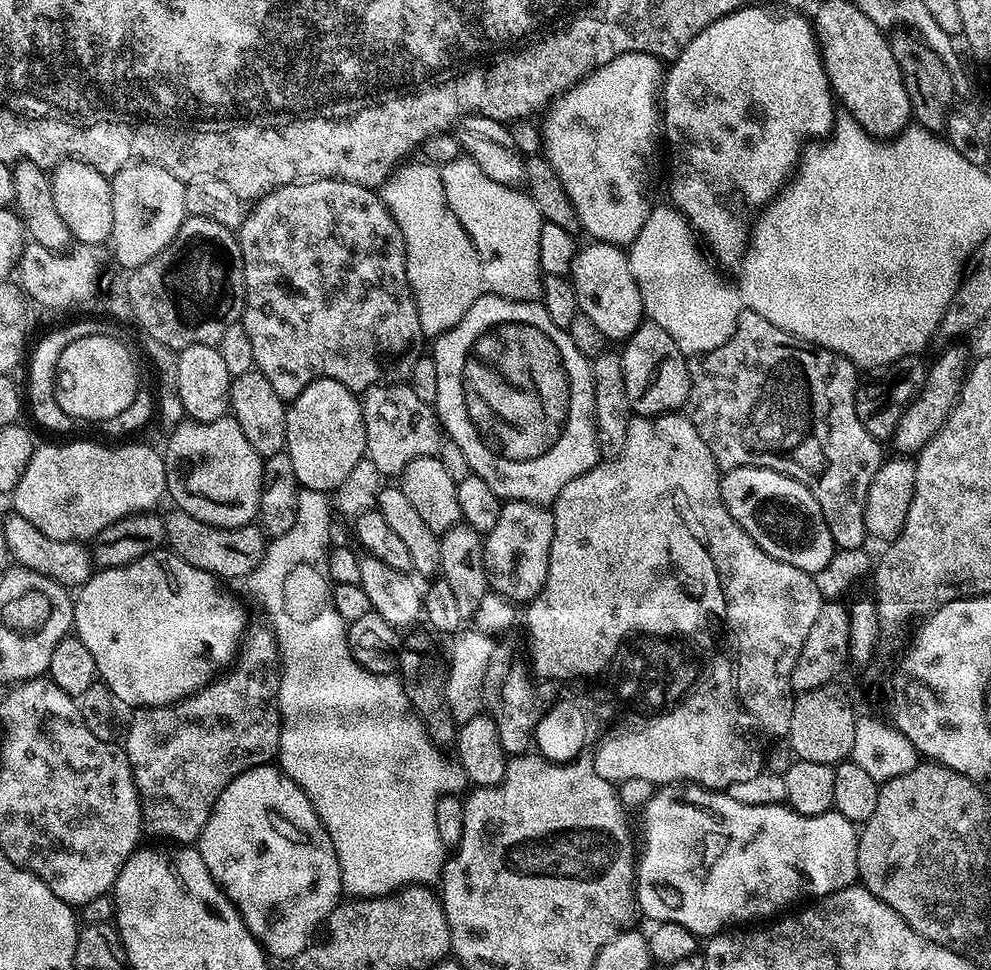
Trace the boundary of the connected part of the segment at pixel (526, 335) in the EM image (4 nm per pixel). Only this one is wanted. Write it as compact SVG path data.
M483 296L473 302L470 310L466 310L458 326L435 337L433 344L436 345L430 349L430 355L432 361L438 366L438 398L434 411L439 419L443 435L453 440L458 450L462 450L462 454L466 454L471 475L482 478L482 482L490 485L490 490L494 490L494 494L498 494L501 501L521 500L541 506L551 505L558 498L562 486L566 486L566 482L574 482L574 478L586 474L598 463L592 365L589 357L581 354L578 346L574 346L567 331L554 326L554 322L550 322L550 314L546 314L543 303L531 300L507 300L501 296Z

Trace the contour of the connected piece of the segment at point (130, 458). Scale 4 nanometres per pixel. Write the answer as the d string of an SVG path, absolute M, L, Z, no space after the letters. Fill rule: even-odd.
M76 440L73 444L64 444L59 448L56 444L41 443L37 447L36 453L30 458L30 466L26 466L26 474L22 474L22 482L18 482L18 486L10 493L10 500L14 507L15 515L26 518L26 522L30 522L30 526L38 526L38 530L42 530L42 534L46 534L48 540L54 540L56 543L70 542L91 542L93 538L102 530L106 530L106 526L110 526L119 520L125 520L127 516L137 514L148 514L153 511L152 508L160 499L165 499L166 489L164 487L164 457L159 451L156 452L148 444L120 444L117 448L107 448L104 444L91 444L88 440Z

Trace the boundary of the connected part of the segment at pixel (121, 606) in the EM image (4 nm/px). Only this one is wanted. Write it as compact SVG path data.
M171 550L147 552L142 558L130 562L126 566L93 571L92 577L85 584L80 585L74 596L75 608L72 620L74 634L82 642L86 642L91 656L94 657L97 677L103 680L106 686L110 686L110 690L123 704L136 708L160 708L163 704L174 704L178 700L185 700L188 696L193 696L195 692L216 680L235 661L240 651L242 641L246 636L246 629L249 627L248 616L244 613L243 606L223 586L225 587L211 572L190 566L190 562L186 562Z

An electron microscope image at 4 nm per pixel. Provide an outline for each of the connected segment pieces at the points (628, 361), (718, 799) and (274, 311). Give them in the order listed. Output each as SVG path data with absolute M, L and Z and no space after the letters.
M641 322L620 352L622 374L626 378L626 398L637 416L662 416L683 409L690 394L689 357L662 330L662 326Z
M681 782L660 786L648 800L644 808L644 844L642 840L642 851L638 856L636 866L636 902L641 913L644 912L652 919L652 922L665 924L666 922L678 922L678 926L686 926L698 938L711 938L733 926L744 926L747 920L760 920L763 916L775 917L783 913L787 904L795 900L807 901L809 898L823 898L843 888L851 888L857 883L858 873L858 839L857 825L850 823L842 814L835 810L829 810L817 816L803 816L787 803L772 805L746 805L745 802L735 801L728 796L727 791L701 788L699 784Z
M301 180L260 197L255 201L253 208L256 209L253 212L251 209L245 215L244 222L238 229L244 263L242 325L250 340L255 371L262 373L270 382L270 386L274 386L274 394L278 394L278 398L282 398L285 402L291 402L298 394L302 394L302 390L306 390L306 386L310 386L310 382L315 380L337 380L342 382L342 386L346 386L351 392L357 394L364 393L367 388L373 388L375 384L407 381L414 362L422 355L423 348L420 347L426 343L426 337L418 322L418 308L408 285L406 274L408 259L404 249L402 230L398 230L390 210L384 204L381 193L345 180Z

